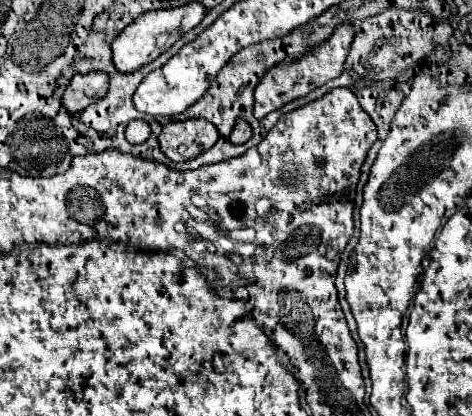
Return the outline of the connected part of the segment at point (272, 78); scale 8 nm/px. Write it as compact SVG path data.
M340 26L340 30L336 30L336 34L332 34L332 38L328 42L324 42L324 46L320 46L320 50L314 50L312 54L308 54L302 60L286 62L286 64L270 68L254 90L254 116L264 118L266 114L282 108L284 104L288 104L300 96L306 96L314 88L320 88L328 80L338 78L342 74L342 66L346 62L352 38L354 38L354 28Z

